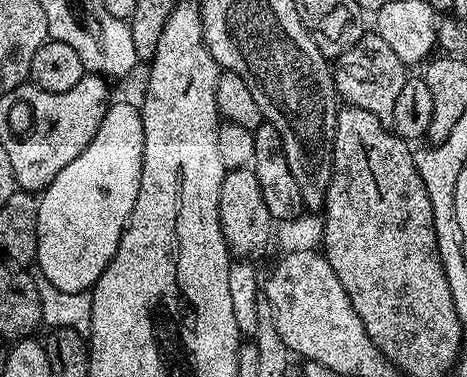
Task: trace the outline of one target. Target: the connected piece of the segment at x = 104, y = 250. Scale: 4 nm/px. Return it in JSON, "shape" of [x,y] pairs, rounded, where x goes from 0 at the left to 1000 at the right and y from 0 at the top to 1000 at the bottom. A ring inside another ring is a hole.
{"shape":[[[242,265],[227,305],[184,401],[141,432],[120,472],[84,515],[81,531],[81,655],[75,711],[86,711],[84,732],[111,753],[124,772],[143,777],[186,777],[208,740],[227,719],[253,666],[253,645],[274,584],[283,576],[287,538],[296,528],[296,496],[304,475],[304,305],[289,276]]]}

